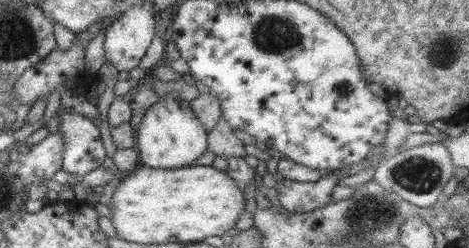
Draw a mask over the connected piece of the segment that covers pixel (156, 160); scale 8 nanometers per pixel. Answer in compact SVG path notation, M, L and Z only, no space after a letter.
M171 96L159 98L147 109L139 129L136 130L140 160L146 166L161 169L177 169L197 163L197 159L208 149L208 131L195 115L190 102L175 100Z

